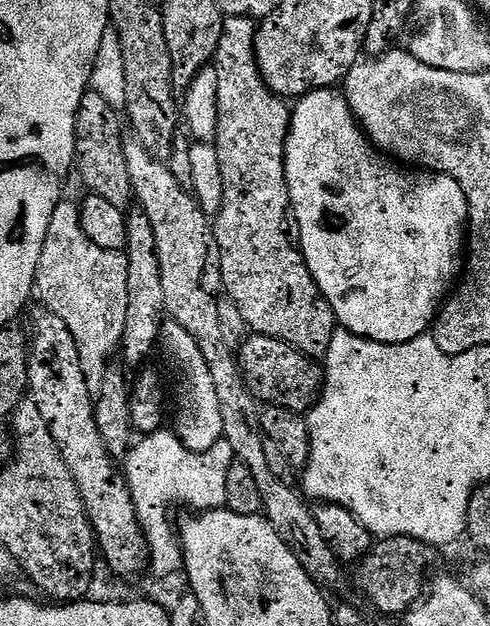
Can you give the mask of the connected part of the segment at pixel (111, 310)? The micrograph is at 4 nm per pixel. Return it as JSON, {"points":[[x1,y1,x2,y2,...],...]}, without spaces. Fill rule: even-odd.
{"points":[[61,198,57,200,54,206,54,214,50,214,50,226,46,230,46,242,42,242,42,254,38,258,38,266,36,267,36,282,34,285,35,291,40,292,40,300,45,309,54,314,58,314,58,318,62,318,62,322,66,322,66,326,70,330,70,334,74,334,74,342,78,346,78,354,80,355,80,361,82,362,82,374,86,378,88,383,88,389,93,394,99,392,100,383,105,374,108,373,110,367,110,361,112,355,117,355,120,339,122,338,122,330,126,326,126,306,128,305,128,295,126,294,126,274,128,273,128,257,123,251,115,252,114,250,104,250,103,248,96,246,94,242,90,240,83,232,83,228,80,225,80,210,81,205,67,198]]}

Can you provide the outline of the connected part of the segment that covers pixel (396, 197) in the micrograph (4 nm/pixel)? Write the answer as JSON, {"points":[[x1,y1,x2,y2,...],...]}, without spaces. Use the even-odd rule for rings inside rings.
{"points":[[335,87,319,88,313,92,307,92,305,96,295,101,284,147,284,169,288,183,288,203,291,215,294,217,294,228,298,233,300,253,304,255,304,261,318,286,320,295,332,308,337,325,343,331,352,332,355,336,383,344,405,344,425,335,433,327,442,301,449,295,450,289,457,283,462,272,462,253,466,248,466,225,468,223,468,203,462,186,458,186,454,178,441,172,409,170,399,163,390,162,389,157,377,150,372,141,368,139,356,115,353,114,347,98,344,97,343,91]]}

